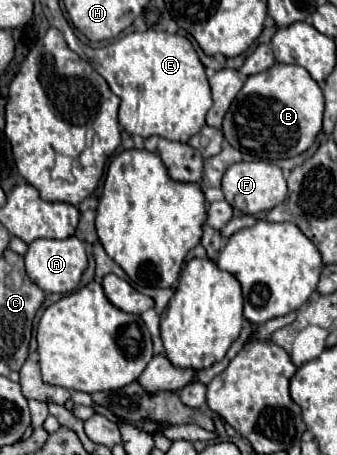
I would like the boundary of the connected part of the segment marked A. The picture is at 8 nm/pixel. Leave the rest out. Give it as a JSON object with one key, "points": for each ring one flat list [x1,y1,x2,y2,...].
{"points":[[78,237,68,239,36,239,28,245,26,253,26,275,46,293,70,293,78,287,82,273,88,267,86,243]]}

